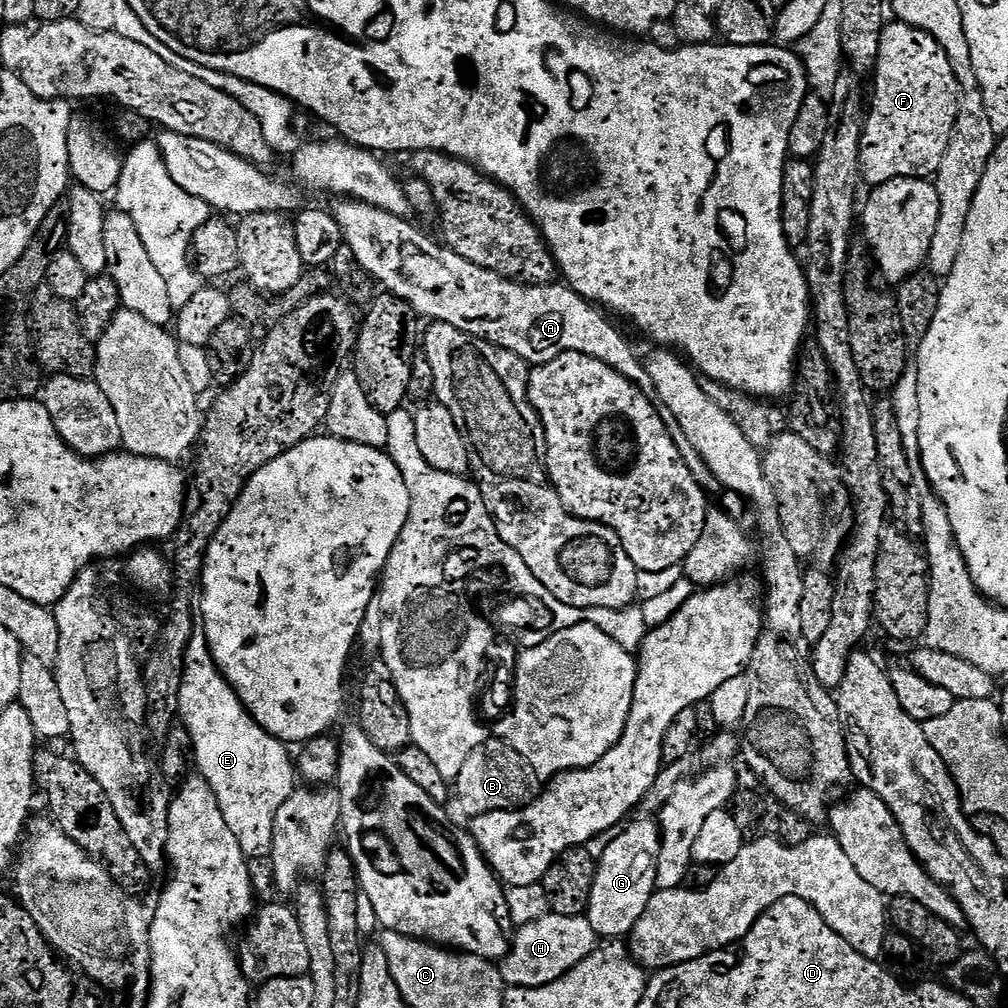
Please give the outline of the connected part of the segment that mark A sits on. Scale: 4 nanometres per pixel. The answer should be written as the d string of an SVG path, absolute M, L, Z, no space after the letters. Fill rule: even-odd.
M340 198L335 203L336 208L331 209L331 214L342 230L344 244L352 247L351 259L355 260L359 268L368 273L377 285L381 284L385 293L407 302L417 317L429 316L429 321L449 323L474 338L490 342L498 350L513 352L521 361L529 360L529 365L532 366L549 364L554 358L567 352L586 354L590 358L598 358L598 362L606 362L606 366L625 376L641 392L654 393L654 382L650 382L645 361L636 357L631 342L607 320L609 317L593 301L585 300L567 284L520 284L517 280L508 280L462 258L439 239L431 240L426 233L419 232L424 230L417 227L411 219L395 216L386 210L378 210L374 206L363 204L361 200Z

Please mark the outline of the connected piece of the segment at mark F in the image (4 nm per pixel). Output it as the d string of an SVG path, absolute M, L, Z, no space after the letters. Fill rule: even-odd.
M892 22L887 25L882 34L882 42L880 43L880 57L876 60L874 69L874 77L876 76L876 89L872 92L872 108L867 109L866 119L864 120L864 131L860 133L860 174L863 183L868 186L877 184L885 184L894 178L932 178L935 177L936 171L942 166L942 158L946 154L946 150L950 146L950 138L954 130L954 122L956 116L960 112L960 87L956 81L954 70L950 66L950 58L946 58L946 54L942 50L942 46L938 46L938 42L932 36L925 32L920 36L916 36L916 28L911 28L909 24L903 22Z

